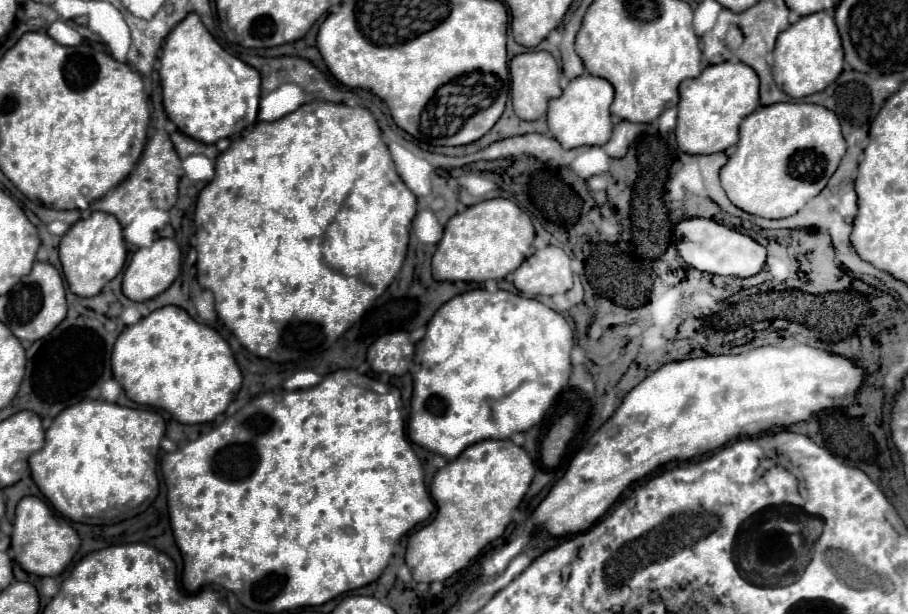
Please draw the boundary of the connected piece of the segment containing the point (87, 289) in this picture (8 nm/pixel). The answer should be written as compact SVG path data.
M92 212L86 220L78 220L60 240L60 262L68 286L78 296L96 296L126 262L126 244L122 236L122 226L112 214Z

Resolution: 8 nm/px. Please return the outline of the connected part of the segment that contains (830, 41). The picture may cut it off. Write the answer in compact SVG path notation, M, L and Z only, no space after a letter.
M816 12L800 18L788 30L780 32L774 48L774 82L792 98L804 98L816 92L822 92L828 84L832 84L844 64L844 52L838 36L838 28L834 18L828 12Z

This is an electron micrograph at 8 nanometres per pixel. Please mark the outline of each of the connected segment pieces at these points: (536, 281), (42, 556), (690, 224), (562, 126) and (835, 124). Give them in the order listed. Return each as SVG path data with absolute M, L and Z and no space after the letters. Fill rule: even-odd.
M556 246L536 250L514 272L514 286L524 296L554 296L570 290L572 268L568 254Z
M26 496L20 500L20 504L16 506L12 530L12 550L22 570L36 576L60 576L72 562L78 548L80 548L78 532L44 500L40 500L38 496Z
M684 218L676 224L674 236L680 236L674 246L678 256L692 268L710 272L710 274L722 274L722 276L740 276L748 278L762 270L762 264L766 260L766 250L752 240L750 236L744 236L740 232L734 232L714 220L708 218Z
M592 74L574 78L560 98L550 100L548 104L548 128L552 138L556 138L566 150L578 146L606 144L612 134L612 120L610 120L612 100L614 100L614 88L608 80L602 80Z
M806 102L760 106L740 124L740 142L722 166L720 182L734 206L760 218L786 218L820 194L846 154L838 116Z

